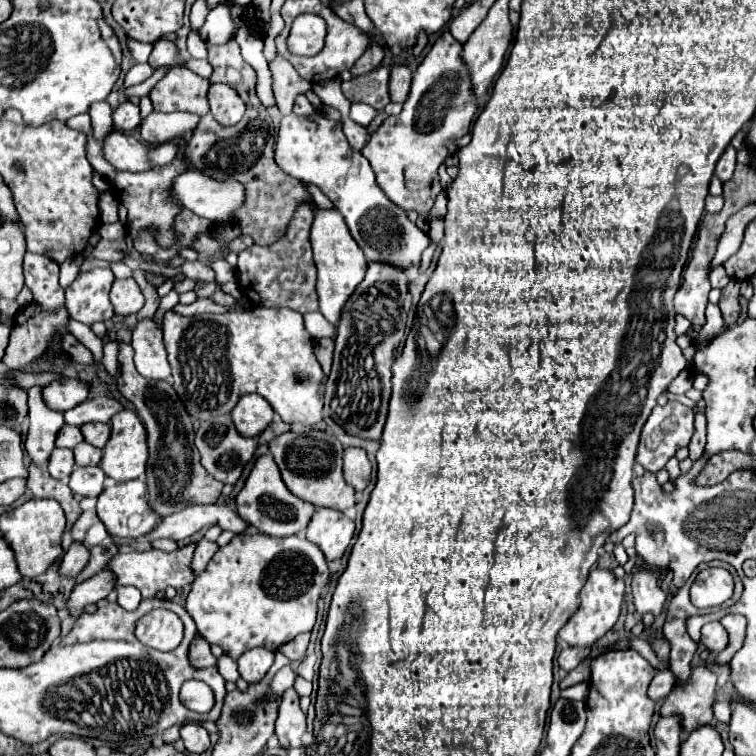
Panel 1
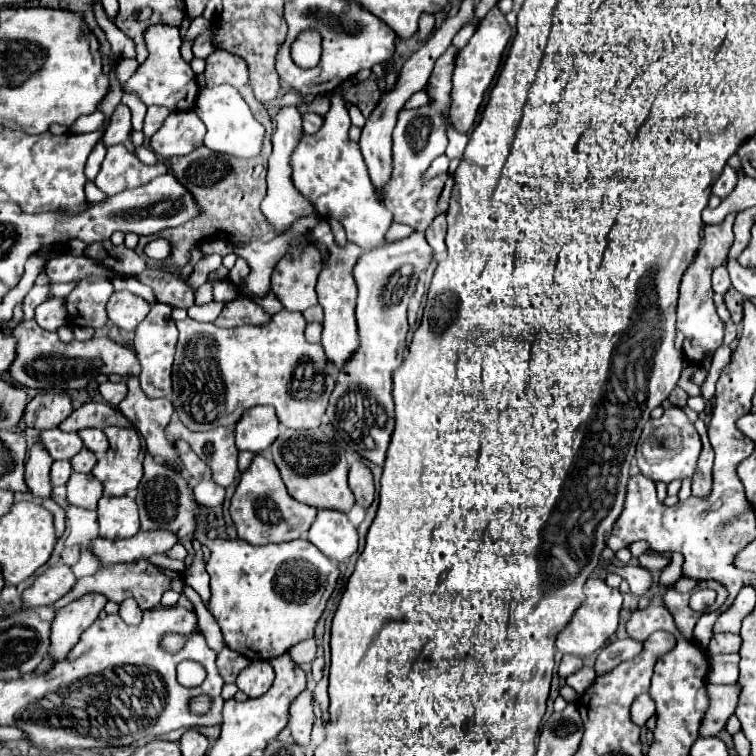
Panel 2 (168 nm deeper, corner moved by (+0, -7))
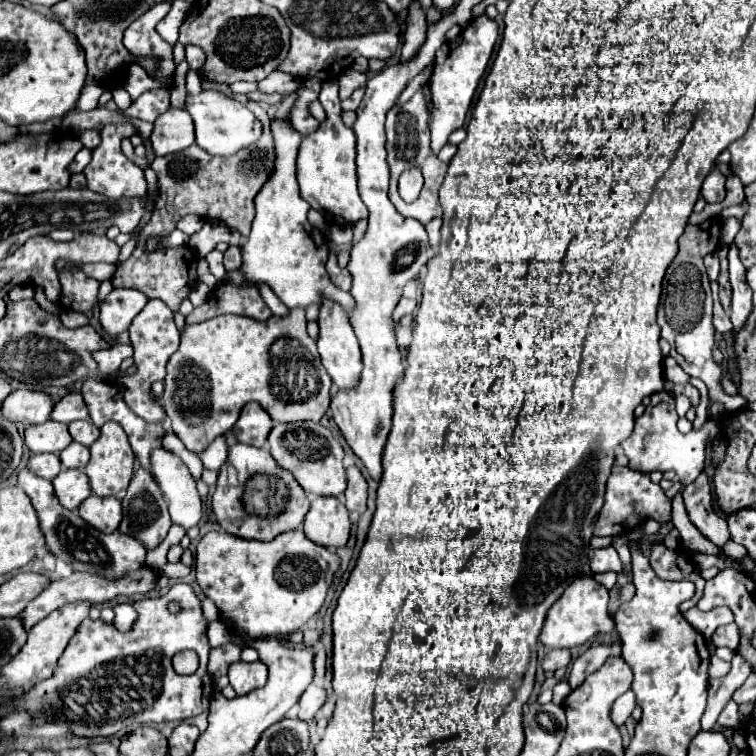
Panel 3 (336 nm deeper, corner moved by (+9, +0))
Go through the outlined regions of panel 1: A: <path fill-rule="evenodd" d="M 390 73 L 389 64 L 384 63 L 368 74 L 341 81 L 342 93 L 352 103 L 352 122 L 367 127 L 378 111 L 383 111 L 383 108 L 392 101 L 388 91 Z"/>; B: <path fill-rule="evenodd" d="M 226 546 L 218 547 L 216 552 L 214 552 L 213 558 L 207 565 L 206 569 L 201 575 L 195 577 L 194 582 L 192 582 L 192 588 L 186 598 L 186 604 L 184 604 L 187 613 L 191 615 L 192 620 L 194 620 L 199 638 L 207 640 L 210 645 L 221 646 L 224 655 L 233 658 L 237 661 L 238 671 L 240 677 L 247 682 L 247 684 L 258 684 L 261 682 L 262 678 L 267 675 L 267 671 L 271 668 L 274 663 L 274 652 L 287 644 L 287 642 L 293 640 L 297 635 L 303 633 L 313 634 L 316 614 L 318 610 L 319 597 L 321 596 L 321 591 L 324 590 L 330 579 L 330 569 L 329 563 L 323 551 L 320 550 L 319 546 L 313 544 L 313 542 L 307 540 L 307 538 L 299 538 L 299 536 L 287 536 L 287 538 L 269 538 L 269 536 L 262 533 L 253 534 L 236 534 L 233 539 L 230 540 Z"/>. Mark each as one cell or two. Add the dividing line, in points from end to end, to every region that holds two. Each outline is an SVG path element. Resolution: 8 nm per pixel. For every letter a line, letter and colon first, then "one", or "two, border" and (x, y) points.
A: two, border (352, 103), (362, 101), (377, 111)
B: two, border (272, 651), (266, 647), (253, 647), (243, 652), (235, 660)

